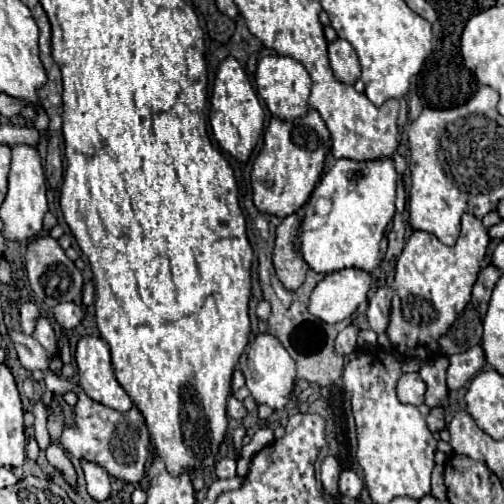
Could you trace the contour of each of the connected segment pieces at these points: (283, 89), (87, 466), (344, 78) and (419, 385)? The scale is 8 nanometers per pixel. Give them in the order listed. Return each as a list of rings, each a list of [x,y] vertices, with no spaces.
[[[266,56],[258,62],[256,68],[256,88],[258,96],[266,102],[268,110],[278,116],[280,120],[294,120],[300,116],[306,116],[308,112],[308,98],[310,98],[310,88],[312,80],[306,72],[306,68],[296,62],[294,58],[288,56]]]
[[[80,458],[80,464],[82,464],[82,472],[84,472],[84,478],[86,478],[86,490],[88,494],[96,500],[96,502],[104,502],[110,498],[110,476],[108,472],[100,466],[100,464],[94,464],[86,458]]]
[[[338,38],[336,42],[332,42],[328,46],[328,56],[330,56],[330,66],[332,66],[338,82],[352,86],[360,78],[358,54],[346,40]]]
[[[418,372],[400,376],[398,380],[398,400],[400,402],[420,406],[424,402],[424,392],[426,392],[426,384]]]

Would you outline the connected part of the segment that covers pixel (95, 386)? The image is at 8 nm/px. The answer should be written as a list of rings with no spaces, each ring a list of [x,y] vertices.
[[[84,336],[76,344],[76,366],[80,376],[80,388],[96,402],[114,408],[118,412],[128,412],[132,400],[114,376],[110,348],[102,338]]]

